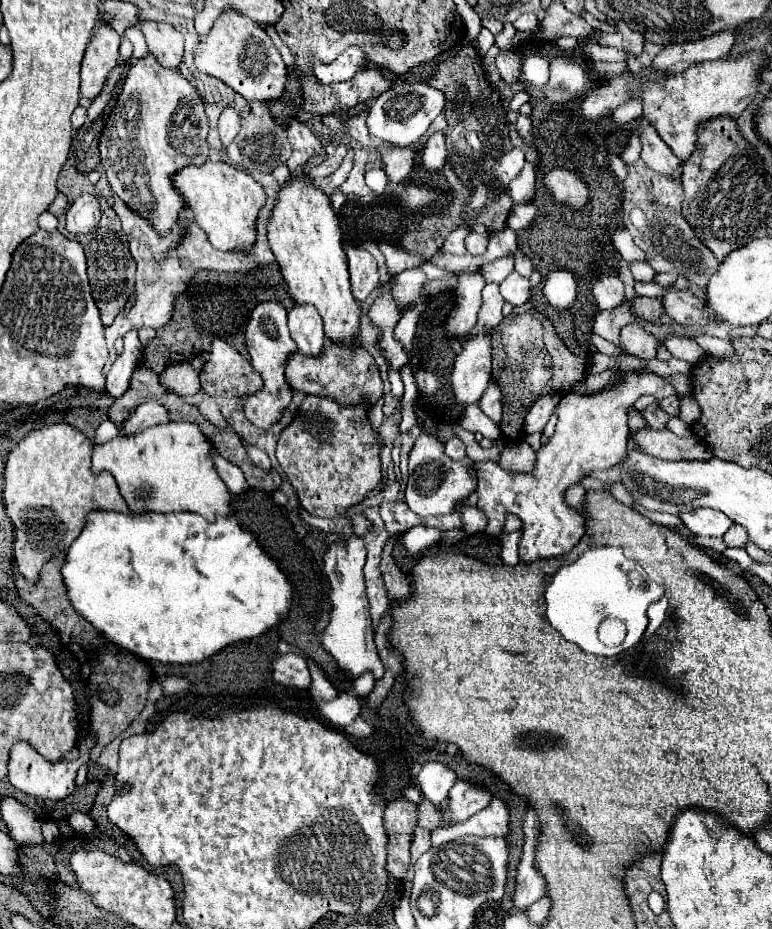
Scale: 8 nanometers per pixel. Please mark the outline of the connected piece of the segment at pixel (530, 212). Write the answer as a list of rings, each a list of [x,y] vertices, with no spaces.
[[[519,204],[519,206],[513,206],[513,210],[511,210],[511,214],[509,214],[509,220],[507,220],[507,226],[511,228],[511,230],[523,230],[523,228],[527,228],[527,220],[531,218],[531,216],[535,216],[535,212],[537,212],[537,208],[533,206],[533,204]]]

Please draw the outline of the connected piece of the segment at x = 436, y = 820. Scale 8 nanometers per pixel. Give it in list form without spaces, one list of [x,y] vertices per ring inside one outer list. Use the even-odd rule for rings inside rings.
[[[423,800],[419,806],[419,826],[425,828],[425,830],[435,830],[435,828],[441,828],[445,826],[443,820],[441,820],[441,814],[439,814],[439,808],[435,804],[431,804],[429,800]]]

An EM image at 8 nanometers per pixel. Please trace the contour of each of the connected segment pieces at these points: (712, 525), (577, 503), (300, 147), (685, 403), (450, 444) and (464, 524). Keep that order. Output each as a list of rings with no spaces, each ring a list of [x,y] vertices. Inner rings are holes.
[[[697,508],[691,512],[681,512],[679,518],[695,536],[723,536],[733,524],[723,512],[717,512],[713,508]]]
[[[579,484],[579,486],[569,488],[569,492],[567,492],[565,496],[567,496],[567,500],[569,500],[569,504],[571,504],[573,508],[577,508],[579,512],[585,512],[585,494],[587,494],[587,488],[583,488],[583,486]]]
[[[293,120],[287,128],[289,132],[289,142],[293,144],[293,156],[289,158],[289,170],[297,172],[301,166],[305,166],[313,156],[319,156],[325,152],[325,148],[321,146],[319,138],[315,136],[315,132],[311,128],[307,128],[305,124]]]
[[[683,396],[681,398],[681,414],[679,418],[685,422],[685,424],[695,424],[701,416],[701,410],[697,406],[697,402],[691,398],[691,396]]]
[[[453,436],[453,438],[449,438],[449,440],[445,442],[445,450],[447,450],[447,454],[449,454],[453,460],[463,460],[463,458],[465,458],[465,444],[463,444],[457,436]]]
[[[465,504],[463,508],[459,508],[459,514],[461,514],[461,530],[467,536],[483,532],[487,528],[487,520],[485,520],[487,516],[485,516],[485,512],[479,506]]]

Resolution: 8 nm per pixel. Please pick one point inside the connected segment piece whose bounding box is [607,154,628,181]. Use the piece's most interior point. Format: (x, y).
(620, 169)

